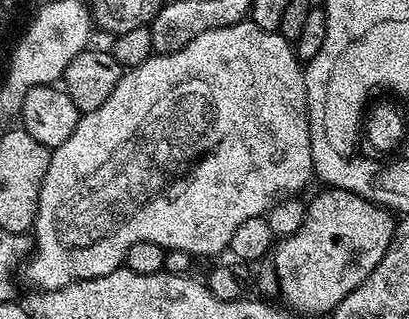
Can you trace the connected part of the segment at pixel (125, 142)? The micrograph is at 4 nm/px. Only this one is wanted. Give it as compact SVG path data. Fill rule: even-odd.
M245 20L245 21L243 21L243 22L240 22L240 23L236 23L236 24L232 24L232 26L231 26L231 27L224 27L224 28L215 28L215 29L213 29L213 30L211 30L211 31L208 31L208 32L204 32L204 34L203 34L203 35L200 35L200 36L196 36L196 38L195 38L195 39L194 39L194 40L192 40L192 41L191 41L191 42L190 42L190 43L188 43L188 45L187 45L187 46L186 46L186 47L182 47L182 48L180 48L180 50L179 50L179 51L173 51L173 52L171 52L171 54L157 54L157 53L155 53L155 54L154 54L154 55L153 55L153 56L152 56L152 57L151 57L151 58L149 58L149 59L148 59L148 60L144 60L144 64L140 64L140 65L139 65L139 66L131 66L131 67L129 67L129 69L127 69L127 70L126 70L126 71L125 71L125 73L123 73L123 76L122 76L122 78L121 78L121 80L120 80L120 81L118 81L118 83L117 83L117 84L116 84L116 88L112 88L112 96L108 96L108 100L104 100L104 104L100 104L100 108L96 108L96 112L88 112L88 113L87 113L87 114L82 114L82 115L81 115L81 117L79 117L79 120L78 120L78 123L77 123L77 124L76 124L76 128L75 128L75 129L74 129L74 131L73 131L73 132L72 132L72 136L68 136L68 140L64 140L64 144L60 144L60 145L59 145L59 146L56 146L56 147L53 147L53 150L52 150L52 153L51 153L51 156L50 156L50 163L49 163L49 164L48 164L48 172L44 172L44 180L43 180L43 181L42 181L42 187L41 187L41 188L40 188L40 200L39 200L39 201L38 201L38 215L37 215L37 216L36 216L36 220L35 220L35 221L34 221L34 224L33 224L33 227L32 227L32 253L31 253L31 255L30 255L30 257L29 257L29 259L28 259L28 261L27 261L27 262L26 262L26 263L25 263L25 266L24 266L24 274L25 274L25 270L26 270L26 278L27 278L27 280L28 280L28 281L30 281L30 282L31 282L31 284L32 284L32 285L34 285L34 286L35 286L35 288L36 288L36 289L35 289L35 291L38 291L38 292L41 292L41 291L44 291L44 290L59 290L59 289L60 289L60 288L64 288L64 287L65 287L65 286L67 286L67 285L68 285L68 284L72 284L72 283L73 283L73 282L83 282L83 281L84 281L84 280L92 280L92 279L93 279L93 278L95 278L95 277L96 277L96 276L108 276L108 272L112 272L112 271L113 271L113 270L116 270L116 269L119 269L119 267L121 267L121 266L122 266L122 265L123 265L123 263L125 263L125 260L126 260L126 253L127 253L127 252L128 252L128 248L132 248L132 244L136 244L136 243L137 243L137 242L139 242L139 241L140 241L140 240L152 240L152 244L160 244L160 245L161 245L161 246L163 246L163 247L164 247L164 249L166 249L166 250L179 250L179 251L180 251L180 252L188 252L188 253L189 253L189 254L191 254L191 255L192 255L192 256L198 256L198 254L222 254L222 253L223 253L223 254L224 254L224 255L225 255L225 254L226 254L226 253L227 253L227 251L229 251L229 249L230 249L230 241L231 241L231 240L232 240L232 232L236 232L236 228L240 228L240 224L244 224L244 220L252 220L252 219L253 219L253 218L261 218L261 217L263 217L263 215L265 215L265 213L266 213L266 211L267 211L267 210L269 210L269 209L270 209L270 207L271 207L271 206L273 206L273 205L274 205L274 203L275 203L275 202L277 202L277 201L279 201L279 200L281 200L281 199L283 199L283 198L285 198L285 197L287 197L287 196L298 196L298 195L301 195L301 194L302 194L302 193L303 193L303 192L302 192L302 191L301 191L301 190L302 190L302 189L304 189L304 188L305 188L305 186L306 186L306 185L308 185L308 184L309 184L309 182L310 182L310 181L312 181L312 180L313 180L313 181L315 181L315 178L316 178L316 175L315 175L315 172L314 172L314 165L313 165L313 164L312 164L312 152L311 152L311 151L310 151L310 109L309 109L309 108L308 108L308 104L307 104L307 103L306 103L306 75L305 75L305 73L304 73L304 66L303 66L303 63L301 63L301 62L299 62L299 60L298 60L298 56L297 56L297 54L295 54L295 52L294 52L294 47L293 47L293 45L291 45L291 43L289 43L289 42L287 42L287 41L286 41L286 39L285 39L285 38L283 38L283 37L282 37L282 35L281 35L281 34L279 34L279 33L277 33L277 32L275 32L275 31L273 31L273 30L265 30L265 29L264 29L264 28L260 28L260 27L259 27L259 26L257 26L257 24L255 24L255 23L254 23L254 22L252 22L252 21L249 21L249 20Z

